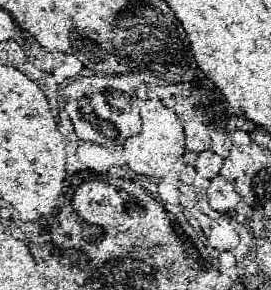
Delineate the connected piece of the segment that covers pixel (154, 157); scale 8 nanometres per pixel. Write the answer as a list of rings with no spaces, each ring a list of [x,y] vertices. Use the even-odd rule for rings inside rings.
[[[141,100],[139,102],[139,114],[143,118],[143,128],[141,128],[141,132],[137,132],[137,134],[133,134],[133,136],[129,136],[125,140],[123,154],[125,154],[125,158],[129,162],[129,168],[135,174],[161,178],[175,166],[175,162],[179,160],[179,156],[185,150],[183,122],[175,116],[173,110],[165,108],[157,100]]]

